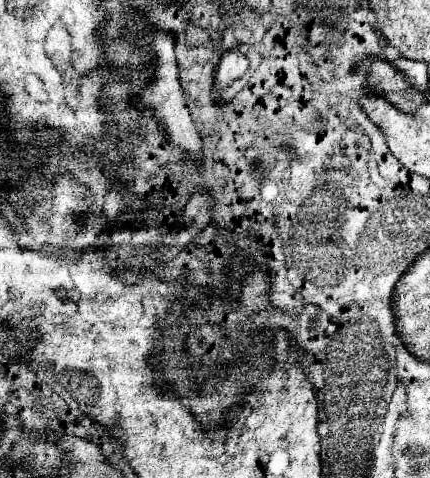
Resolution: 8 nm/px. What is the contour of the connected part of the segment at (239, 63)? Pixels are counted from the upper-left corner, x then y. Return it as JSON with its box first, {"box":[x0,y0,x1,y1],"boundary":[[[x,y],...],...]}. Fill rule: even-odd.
{"box":[217,50,249,80],"boundary":[[[227,50],[217,66],[217,74],[219,74],[219,80],[221,78],[227,78],[227,80],[237,80],[241,78],[249,68],[249,60],[237,52],[237,50]]]}

